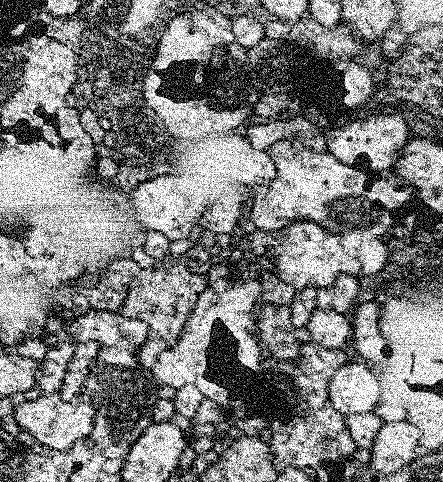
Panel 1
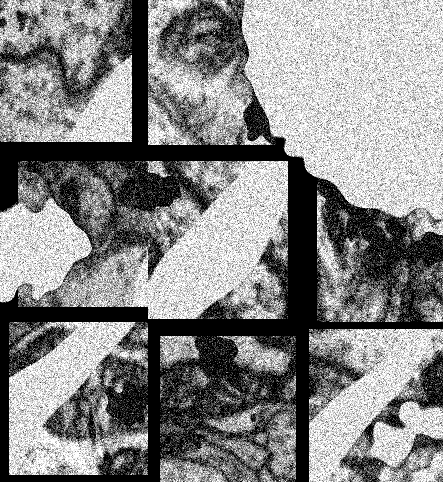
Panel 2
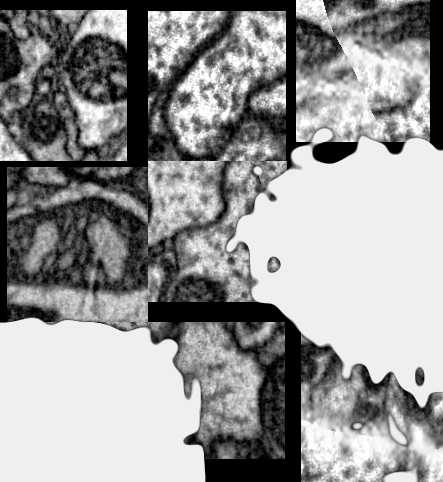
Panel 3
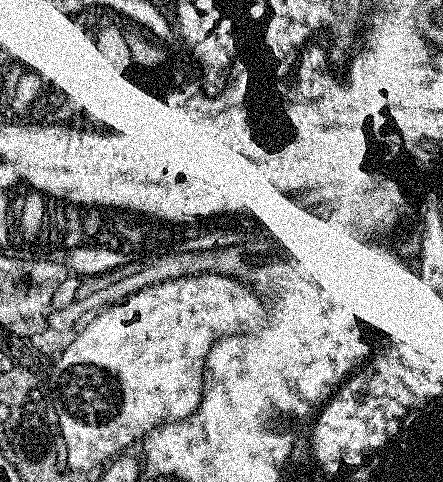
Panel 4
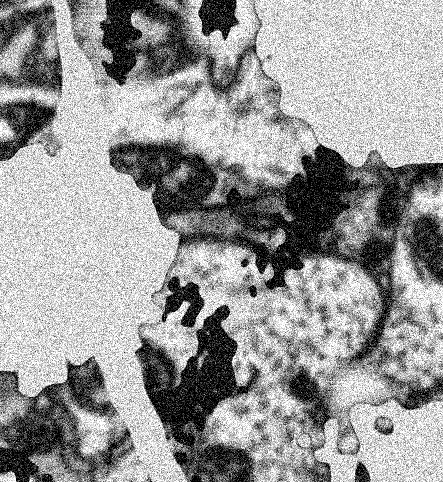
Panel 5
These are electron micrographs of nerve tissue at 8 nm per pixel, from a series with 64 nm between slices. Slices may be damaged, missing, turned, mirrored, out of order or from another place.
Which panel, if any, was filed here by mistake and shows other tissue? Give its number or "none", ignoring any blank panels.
1

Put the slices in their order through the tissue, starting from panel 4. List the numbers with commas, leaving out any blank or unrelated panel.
4, 3, 5, 2

